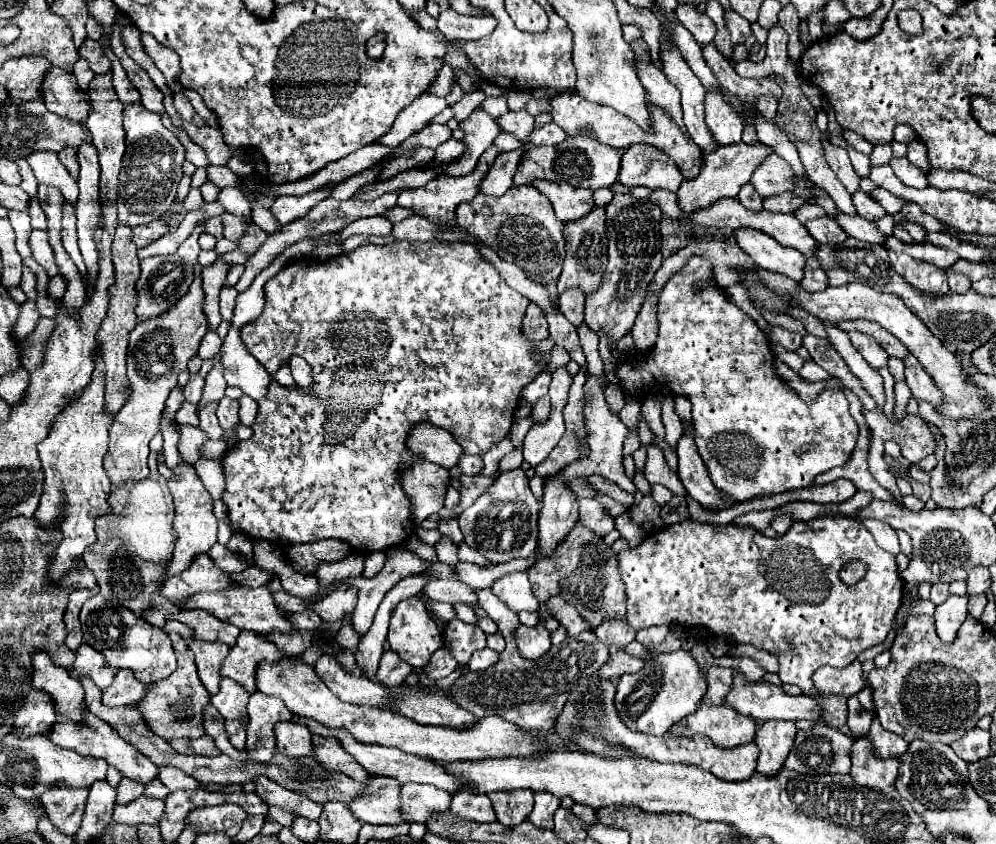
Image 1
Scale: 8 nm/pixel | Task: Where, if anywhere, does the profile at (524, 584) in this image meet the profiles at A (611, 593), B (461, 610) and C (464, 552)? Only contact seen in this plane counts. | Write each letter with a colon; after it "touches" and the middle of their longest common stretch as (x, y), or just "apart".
A: touches (531, 586)
B: apart
C: apart

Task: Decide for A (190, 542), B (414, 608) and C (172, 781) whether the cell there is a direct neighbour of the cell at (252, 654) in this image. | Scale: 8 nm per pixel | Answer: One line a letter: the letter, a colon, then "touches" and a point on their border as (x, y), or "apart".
A: apart
B: apart
C: apart

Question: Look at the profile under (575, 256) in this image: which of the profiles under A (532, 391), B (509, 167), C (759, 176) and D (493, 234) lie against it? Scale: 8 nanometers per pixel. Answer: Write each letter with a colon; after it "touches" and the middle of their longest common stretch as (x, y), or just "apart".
A: apart
B: apart
C: apart
D: touches (565, 250)

